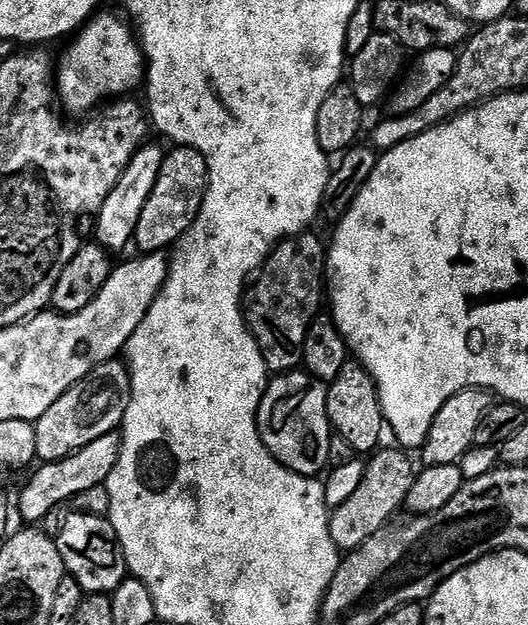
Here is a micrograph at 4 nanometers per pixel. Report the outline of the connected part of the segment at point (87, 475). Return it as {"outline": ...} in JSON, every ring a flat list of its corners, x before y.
{"outline":[[118,434,97,437,97,441,93,441,93,445,85,445,85,449,81,449,61,461,36,466,34,468,35,476,24,485,19,499,17,495,18,518,20,515,24,519,22,522,27,525,42,524,42,519,54,507,62,508,70,499,77,497,77,493,85,493,85,489,104,486,119,460,120,442]]}

